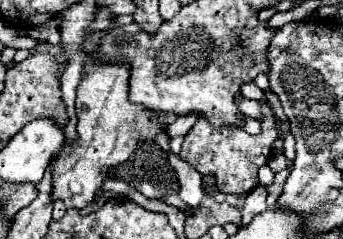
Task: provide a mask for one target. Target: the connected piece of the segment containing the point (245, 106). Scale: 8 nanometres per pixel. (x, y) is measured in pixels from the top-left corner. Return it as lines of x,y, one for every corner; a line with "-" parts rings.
238,95
238,97
234,97
234,103
238,105
238,109
244,113
244,115
248,115
248,117
254,117
254,119
260,119
260,107
258,107
258,103
256,101
252,101
252,99
246,99
246,97
242,97
242,95

